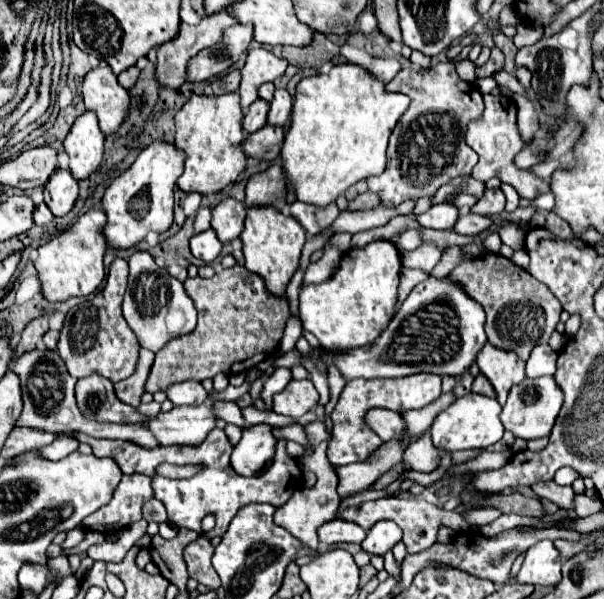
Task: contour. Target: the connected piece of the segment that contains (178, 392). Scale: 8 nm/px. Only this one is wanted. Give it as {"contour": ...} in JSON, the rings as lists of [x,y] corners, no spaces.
{"contour":[[[185,380],[181,384],[173,384],[167,390],[167,398],[175,404],[175,406],[195,406],[195,404],[203,404],[207,400],[207,392],[201,386],[201,382],[197,380]]]}

